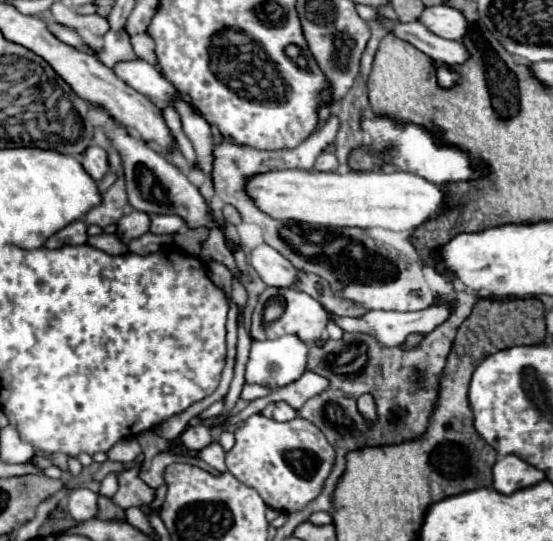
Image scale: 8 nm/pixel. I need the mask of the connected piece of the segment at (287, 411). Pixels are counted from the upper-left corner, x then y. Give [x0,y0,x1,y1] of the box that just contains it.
[274,403,298,423]

